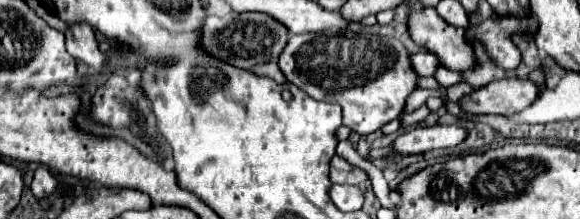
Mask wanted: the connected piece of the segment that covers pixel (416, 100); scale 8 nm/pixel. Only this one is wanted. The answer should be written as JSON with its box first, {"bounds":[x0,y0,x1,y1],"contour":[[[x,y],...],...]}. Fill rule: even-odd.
{"bounds":[404,89,446,111],"contour":[[[416,89],[410,97],[408,97],[408,101],[406,101],[406,109],[404,111],[414,111],[414,109],[418,109],[418,107],[422,107],[424,103],[426,103],[426,99],[430,97],[430,95],[438,95],[438,97],[446,97],[442,91],[428,91],[428,89]]]}

